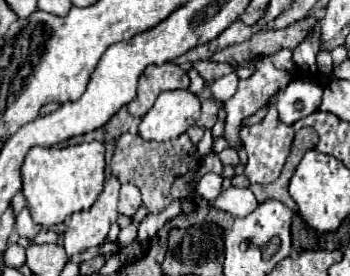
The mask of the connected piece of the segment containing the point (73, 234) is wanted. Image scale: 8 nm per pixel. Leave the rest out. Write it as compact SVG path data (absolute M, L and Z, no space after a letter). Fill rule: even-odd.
M116 177L106 179L98 201L88 211L70 217L64 233L64 249L68 255L76 255L104 241L110 225L118 219L118 189L120 181Z

